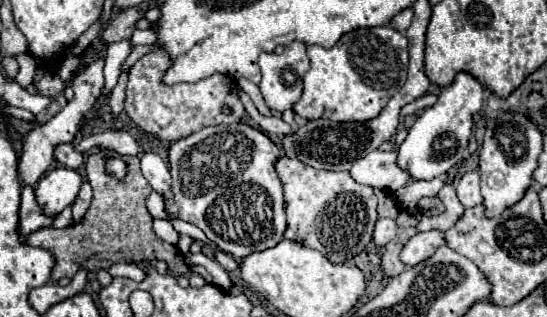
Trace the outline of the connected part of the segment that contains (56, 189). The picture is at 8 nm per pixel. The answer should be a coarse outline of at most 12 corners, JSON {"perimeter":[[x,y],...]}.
{"perimeter":[[68,167],[50,169],[36,185],[46,215],[72,205],[82,175]]}

